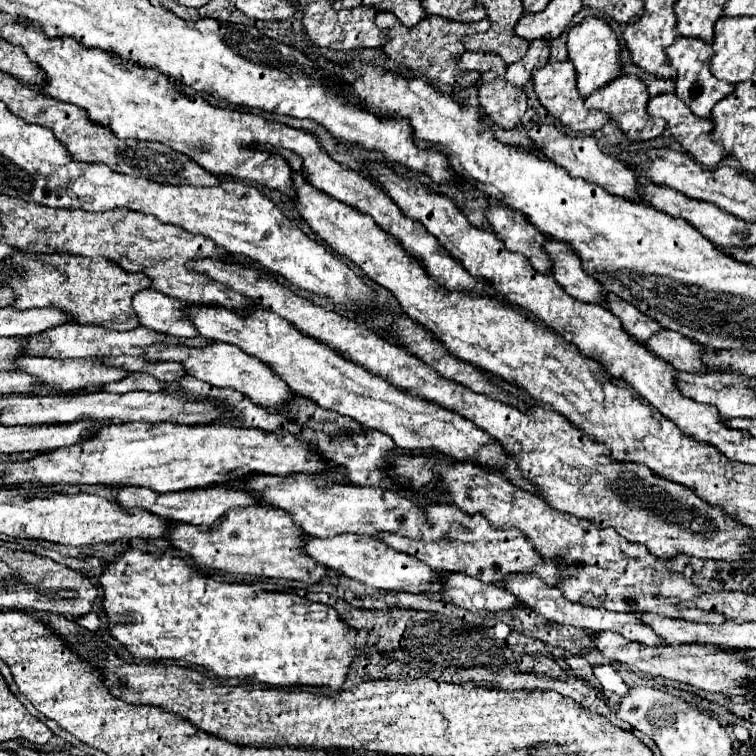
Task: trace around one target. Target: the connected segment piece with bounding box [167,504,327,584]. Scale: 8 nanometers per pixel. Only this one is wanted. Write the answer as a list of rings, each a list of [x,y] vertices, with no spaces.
[[[265,504],[257,508],[231,508],[223,520],[217,520],[211,526],[189,526],[179,522],[175,524],[175,532],[167,538],[199,566],[233,574],[299,580],[305,584],[319,584],[327,578],[327,568],[303,552],[303,530],[293,522],[291,514],[281,508]]]

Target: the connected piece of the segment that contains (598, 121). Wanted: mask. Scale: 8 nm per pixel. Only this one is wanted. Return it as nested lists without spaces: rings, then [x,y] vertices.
[[[569,60],[543,66],[541,70],[537,70],[533,74],[533,82],[535,82],[535,92],[537,92],[539,102],[569,130],[573,130],[573,132],[595,132],[595,130],[601,130],[603,124],[609,122],[605,112],[585,108],[585,104],[583,104],[585,98],[577,92],[577,74],[575,74],[575,68]]]

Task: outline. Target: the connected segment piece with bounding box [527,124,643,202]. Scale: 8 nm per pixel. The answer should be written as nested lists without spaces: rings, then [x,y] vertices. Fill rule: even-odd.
[[[537,124],[527,132],[527,136],[533,142],[533,148],[537,152],[545,154],[557,166],[565,168],[569,172],[569,176],[583,178],[587,182],[595,182],[601,188],[605,188],[609,194],[615,194],[615,196],[621,196],[621,198],[627,198],[627,200],[633,200],[633,202],[643,202],[643,200],[639,200],[639,196],[635,196],[635,188],[637,188],[635,172],[631,172],[631,168],[627,168],[619,158],[601,150],[593,136],[573,138],[573,136],[561,132],[559,128],[555,128],[553,124]]]

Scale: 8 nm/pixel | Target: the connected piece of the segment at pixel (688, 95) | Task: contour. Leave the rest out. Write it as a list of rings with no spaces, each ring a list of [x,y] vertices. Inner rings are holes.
[[[679,36],[679,40],[675,40],[669,48],[667,48],[667,60],[677,68],[677,76],[675,76],[675,94],[691,108],[693,114],[701,116],[701,118],[707,118],[713,110],[713,106],[727,98],[729,94],[733,94],[735,90],[735,84],[727,84],[727,82],[721,82],[717,80],[713,74],[711,74],[711,56],[713,56],[713,48],[711,44],[703,42],[703,40],[695,40],[695,38],[685,38],[685,36]]]

